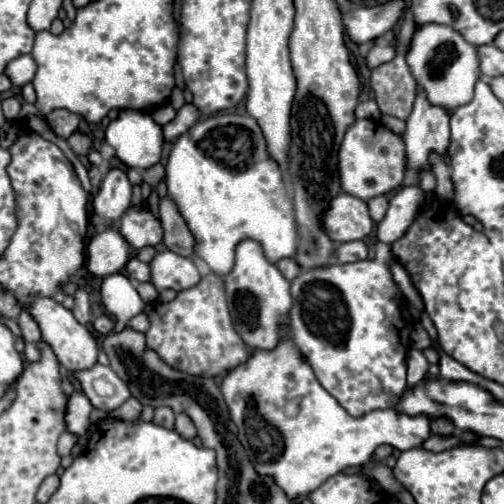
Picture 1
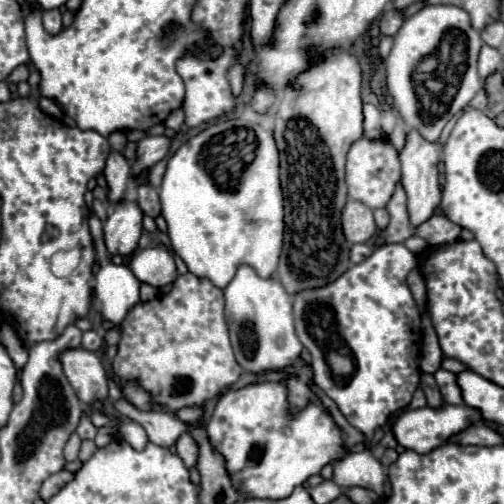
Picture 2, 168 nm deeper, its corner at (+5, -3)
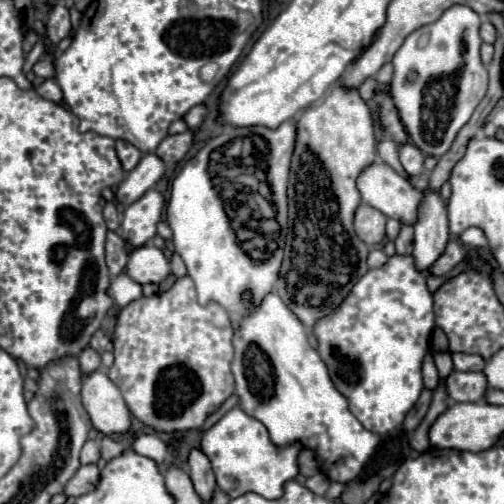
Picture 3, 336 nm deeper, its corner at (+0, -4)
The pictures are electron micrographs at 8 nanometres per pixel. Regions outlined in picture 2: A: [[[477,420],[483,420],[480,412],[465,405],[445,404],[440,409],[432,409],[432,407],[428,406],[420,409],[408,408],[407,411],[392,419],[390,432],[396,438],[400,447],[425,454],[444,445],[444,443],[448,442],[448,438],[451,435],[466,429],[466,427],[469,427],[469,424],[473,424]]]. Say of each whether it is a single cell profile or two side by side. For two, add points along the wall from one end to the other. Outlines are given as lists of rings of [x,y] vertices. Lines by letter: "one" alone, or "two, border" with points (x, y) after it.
A: one

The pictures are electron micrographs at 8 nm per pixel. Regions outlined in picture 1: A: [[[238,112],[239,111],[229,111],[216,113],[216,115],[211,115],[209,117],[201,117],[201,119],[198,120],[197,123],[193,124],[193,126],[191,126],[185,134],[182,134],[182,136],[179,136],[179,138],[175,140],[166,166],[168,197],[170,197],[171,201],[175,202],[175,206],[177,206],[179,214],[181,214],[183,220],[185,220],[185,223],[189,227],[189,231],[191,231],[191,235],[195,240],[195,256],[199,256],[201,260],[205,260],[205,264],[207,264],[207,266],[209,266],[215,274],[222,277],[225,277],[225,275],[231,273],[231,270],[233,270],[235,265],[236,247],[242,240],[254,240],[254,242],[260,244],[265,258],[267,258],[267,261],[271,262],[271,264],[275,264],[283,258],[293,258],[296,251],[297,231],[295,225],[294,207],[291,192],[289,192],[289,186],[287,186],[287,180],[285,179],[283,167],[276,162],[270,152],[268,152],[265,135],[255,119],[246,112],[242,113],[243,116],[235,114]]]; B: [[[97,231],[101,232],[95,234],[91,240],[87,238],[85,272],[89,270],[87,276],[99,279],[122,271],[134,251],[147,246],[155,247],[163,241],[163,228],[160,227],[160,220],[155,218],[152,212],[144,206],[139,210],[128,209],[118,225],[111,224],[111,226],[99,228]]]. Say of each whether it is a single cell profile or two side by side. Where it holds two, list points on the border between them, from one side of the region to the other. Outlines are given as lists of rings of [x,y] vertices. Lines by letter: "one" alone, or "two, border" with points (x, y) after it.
A: one
B: two, border (118, 225), (118, 230), (127, 240), (133, 251)

